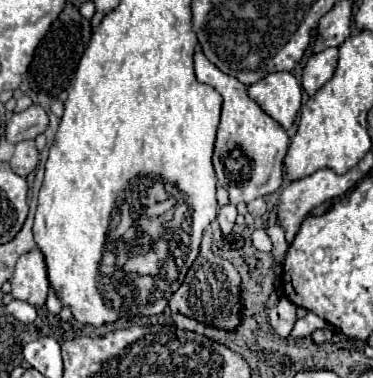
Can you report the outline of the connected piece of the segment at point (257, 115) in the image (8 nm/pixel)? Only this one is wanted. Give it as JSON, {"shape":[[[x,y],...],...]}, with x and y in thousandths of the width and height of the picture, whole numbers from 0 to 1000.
{"shape":[[[525,132],[520,143],[525,206],[542,222],[568,228],[595,254],[595,317],[584,333],[584,365],[574,392],[574,450],[584,487],[611,503],[617,540],[592,548],[582,585],[601,622],[614,622],[638,569],[633,545],[643,534],[670,534],[692,519],[740,508],[756,487],[756,434],[772,397],[772,354],[735,323],[702,286],[665,254],[660,228],[633,206],[590,190],[563,159]]]}

